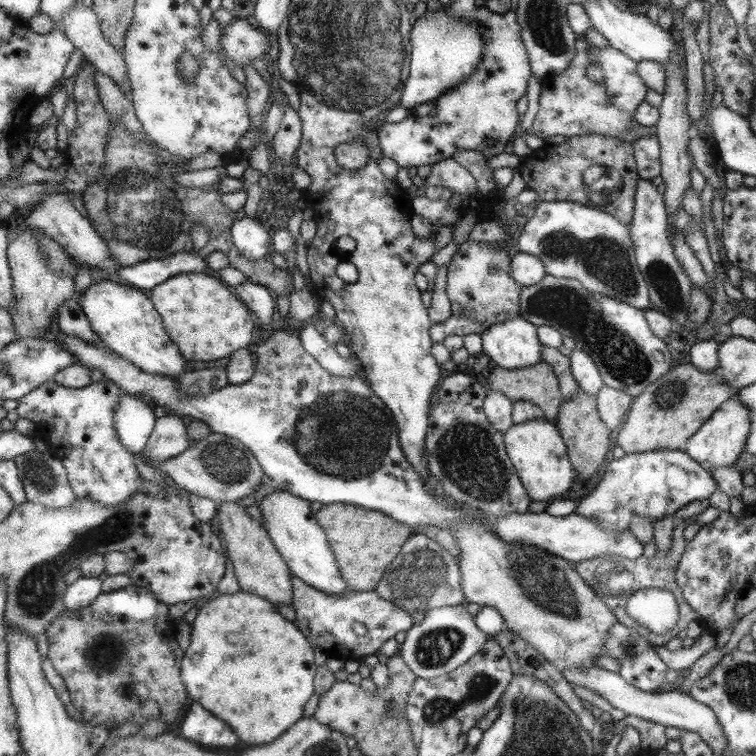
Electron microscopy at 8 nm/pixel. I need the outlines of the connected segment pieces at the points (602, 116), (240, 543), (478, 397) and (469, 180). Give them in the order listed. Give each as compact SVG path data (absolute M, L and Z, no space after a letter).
M584 35L577 36L574 42L576 50L574 59L565 72L542 80L538 97L539 110L529 130L532 137L539 137L543 140L556 134L566 137L590 134L615 137L617 132L623 132L631 126L628 122L628 114L611 105L611 99L605 92L604 84L595 86L585 78L585 73L587 73L585 70L585 66L587 66L585 41Z
M237 501L221 502L216 520L221 538L225 541L225 550L228 550L232 562L239 591L264 598L274 608L280 604L293 606L292 573L260 523L247 516L245 507L238 505Z
M454 373L441 382L433 394L429 433L425 436L423 458L430 475L436 479L444 494L458 503L463 503L469 509L479 509L492 516L503 516L513 512L523 514L529 508L529 495L504 450L502 432L488 421L484 413L485 393L487 392L484 387L465 374Z
M444 158L430 166L429 175L424 179L425 185L444 186L452 194L470 195L476 192L475 179L452 158Z

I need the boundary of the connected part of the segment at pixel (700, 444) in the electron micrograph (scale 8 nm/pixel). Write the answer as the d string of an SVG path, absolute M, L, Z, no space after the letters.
M736 394L724 402L712 416L697 429L695 434L689 438L687 444L683 447L685 454L709 471L722 466L732 466L739 457L739 454L744 451L745 442L748 440L748 432L751 426L749 422L748 407L745 407Z

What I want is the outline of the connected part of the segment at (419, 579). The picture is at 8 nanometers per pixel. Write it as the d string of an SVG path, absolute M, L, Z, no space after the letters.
M413 533L401 545L400 552L384 570L374 592L380 599L405 609L414 623L421 622L429 609L457 606L465 602L464 592L461 591L459 564L448 550L421 533Z

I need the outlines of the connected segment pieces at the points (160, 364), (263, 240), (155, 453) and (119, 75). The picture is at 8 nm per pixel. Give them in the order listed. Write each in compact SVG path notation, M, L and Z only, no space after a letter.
M96 280L91 281L83 291L78 303L93 334L103 342L104 347L113 351L117 357L131 362L139 371L169 379L189 372L186 358L179 354L175 344L169 340L160 315L144 291L112 281Z
M242 217L230 229L232 243L249 260L262 260L269 250L269 234L254 217Z
M160 414L155 422L155 428L149 436L143 454L147 459L164 461L181 455L190 448L186 435L186 427L175 415Z
M81 4L70 6L70 11L61 17L61 24L58 27L64 30L64 33L70 38L72 45L82 52L83 61L97 68L104 77L109 77L113 80L123 94L131 96L131 87L123 55L103 38L97 17L89 7L84 7Z

